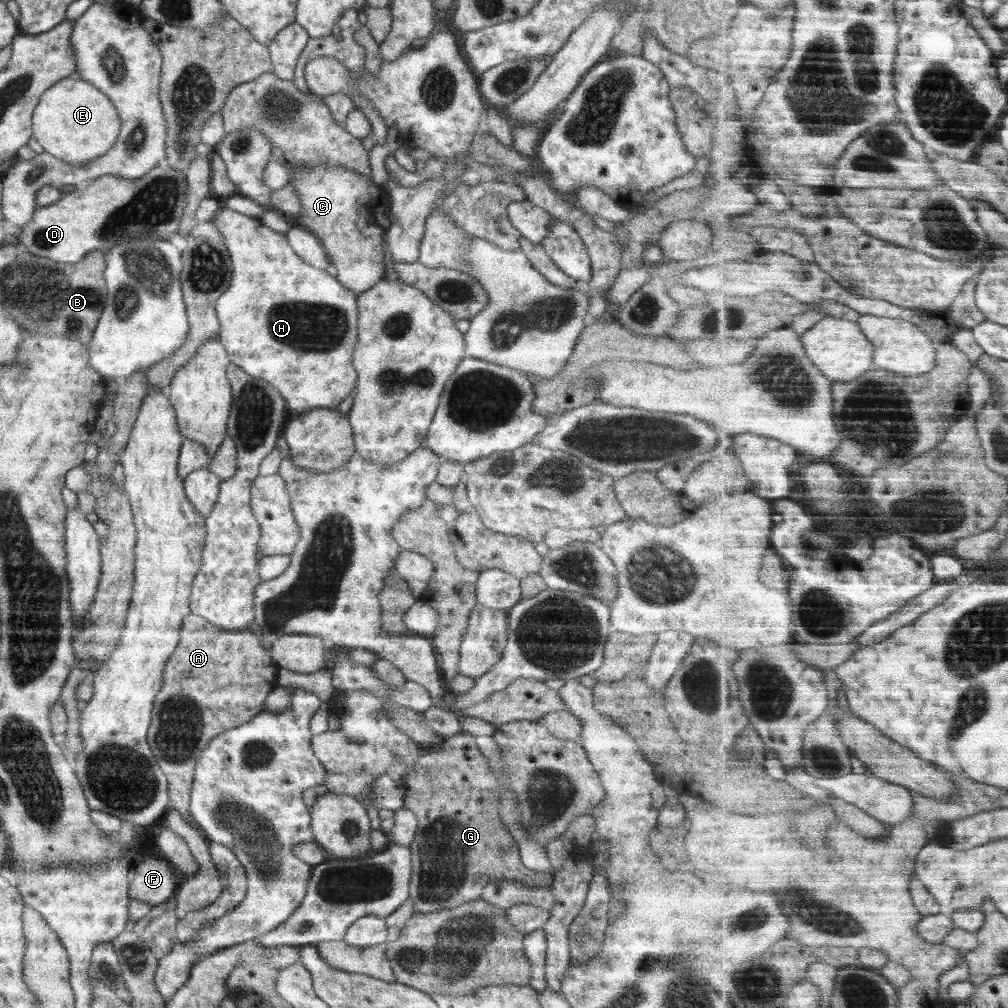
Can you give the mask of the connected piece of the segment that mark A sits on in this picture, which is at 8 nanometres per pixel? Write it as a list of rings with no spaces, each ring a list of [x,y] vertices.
[[[194,614],[186,615],[182,620],[180,644],[164,668],[164,686],[153,702],[147,742],[156,757],[156,762],[166,775],[169,806],[180,812],[184,820],[199,832],[200,828],[189,814],[190,789],[196,761],[201,751],[207,748],[218,734],[246,724],[263,710],[268,693],[277,686],[277,670],[270,650],[262,646],[260,638],[254,636],[253,632],[228,632]]]

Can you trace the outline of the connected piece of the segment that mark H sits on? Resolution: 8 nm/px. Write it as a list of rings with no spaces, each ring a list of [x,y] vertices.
[[[222,207],[218,209],[216,216],[213,218],[213,223],[217,229],[222,233],[224,242],[226,242],[226,249],[232,258],[232,273],[231,281],[228,288],[216,300],[216,312],[220,323],[219,331],[216,338],[222,343],[226,349],[230,362],[234,362],[236,366],[240,366],[244,372],[248,372],[254,378],[262,378],[266,382],[272,384],[272,388],[284,397],[287,404],[288,412],[290,414],[301,413],[313,408],[329,408],[336,409],[337,406],[346,398],[356,387],[356,374],[354,365],[352,364],[353,350],[355,349],[358,340],[358,309],[357,309],[357,295],[349,288],[344,288],[340,281],[325,270],[316,268],[310,264],[302,261],[288,244],[288,239],[285,233],[274,232],[268,228],[260,218],[254,218],[240,214],[230,208]]]

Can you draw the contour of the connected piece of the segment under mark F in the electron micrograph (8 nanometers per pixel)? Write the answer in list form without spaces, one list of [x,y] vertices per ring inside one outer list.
[[[148,855],[142,861],[133,862],[129,896],[153,907],[176,894],[179,881],[172,864],[166,859]]]

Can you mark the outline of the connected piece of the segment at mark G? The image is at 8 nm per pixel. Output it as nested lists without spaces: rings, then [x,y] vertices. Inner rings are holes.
[[[462,732],[443,738],[443,745],[435,753],[423,750],[408,773],[403,808],[411,810],[417,818],[417,829],[411,848],[412,875],[409,898],[416,913],[427,915],[442,909],[451,909],[481,898],[482,889],[491,881],[514,880],[526,886],[543,886],[547,874],[525,868],[517,842],[499,817],[499,782],[488,766],[488,759],[476,746],[474,737]]]

